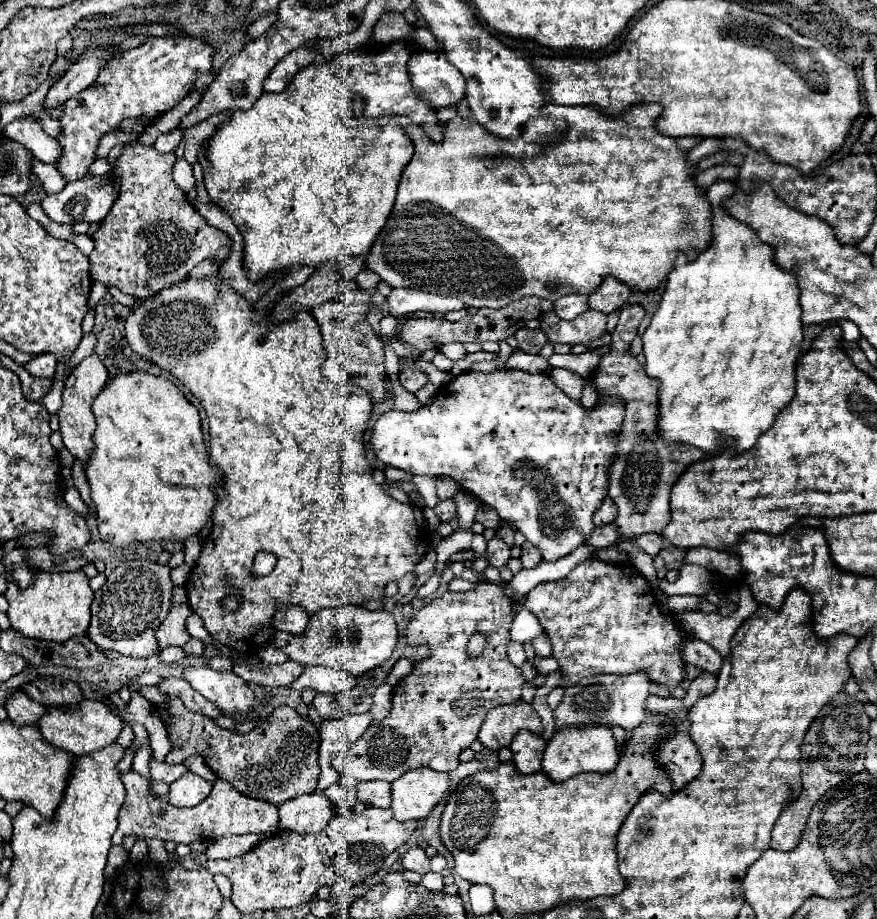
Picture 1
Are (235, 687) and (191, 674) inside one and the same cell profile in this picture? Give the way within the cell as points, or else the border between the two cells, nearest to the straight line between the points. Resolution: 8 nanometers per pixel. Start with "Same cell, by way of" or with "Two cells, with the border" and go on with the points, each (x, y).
Same cell, by way of (213, 681)

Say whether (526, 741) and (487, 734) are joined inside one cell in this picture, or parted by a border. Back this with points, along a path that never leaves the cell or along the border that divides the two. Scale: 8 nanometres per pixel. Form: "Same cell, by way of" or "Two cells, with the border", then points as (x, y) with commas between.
Two cells, with the border (510, 747), (513, 738), (517, 735), (517, 732), (531, 731), (536, 732), (538, 735), (541, 735)

